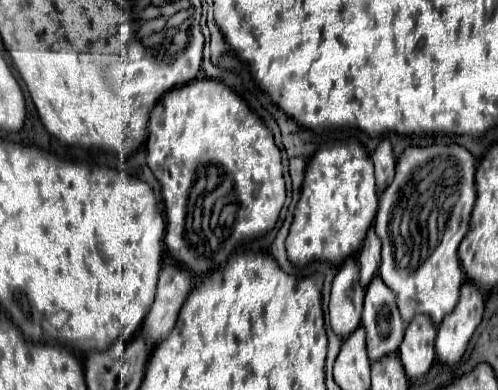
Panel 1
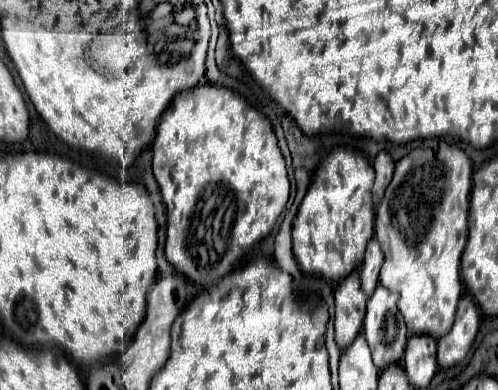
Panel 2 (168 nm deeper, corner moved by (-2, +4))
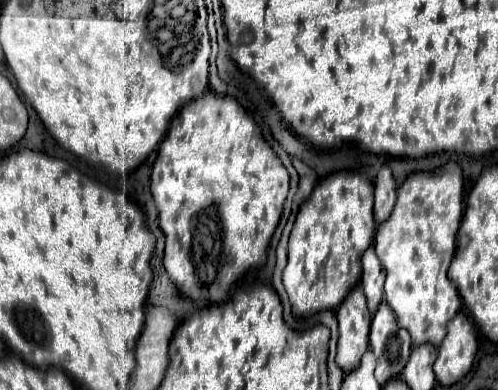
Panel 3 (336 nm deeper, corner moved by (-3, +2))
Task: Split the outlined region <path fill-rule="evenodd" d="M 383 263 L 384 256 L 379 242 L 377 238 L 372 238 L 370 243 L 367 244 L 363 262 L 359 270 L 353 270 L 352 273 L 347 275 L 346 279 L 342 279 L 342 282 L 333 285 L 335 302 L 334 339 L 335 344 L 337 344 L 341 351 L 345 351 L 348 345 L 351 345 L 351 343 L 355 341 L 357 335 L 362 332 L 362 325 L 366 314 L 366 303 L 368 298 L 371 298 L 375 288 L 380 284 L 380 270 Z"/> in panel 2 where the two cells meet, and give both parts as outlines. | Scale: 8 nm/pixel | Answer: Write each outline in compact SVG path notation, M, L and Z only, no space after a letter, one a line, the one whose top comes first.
M372 238L367 244L362 265L359 268L361 287L368 298L371 298L375 288L380 284L380 270L384 263L384 256L377 238Z
M353 270L346 279L333 287L334 339L339 349L345 351L362 332L368 294L365 294L361 287L359 270Z

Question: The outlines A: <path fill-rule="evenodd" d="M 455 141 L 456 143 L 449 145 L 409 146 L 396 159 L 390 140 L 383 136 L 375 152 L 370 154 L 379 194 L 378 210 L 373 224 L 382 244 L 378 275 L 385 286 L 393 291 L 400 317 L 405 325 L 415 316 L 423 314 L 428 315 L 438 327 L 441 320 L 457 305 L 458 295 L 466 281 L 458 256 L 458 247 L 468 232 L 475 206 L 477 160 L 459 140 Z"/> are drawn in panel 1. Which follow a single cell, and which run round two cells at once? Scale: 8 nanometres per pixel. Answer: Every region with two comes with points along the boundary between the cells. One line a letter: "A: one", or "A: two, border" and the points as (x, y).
A: two, border (397, 159), (395, 161), (395, 173), (392, 181), (379, 195)

